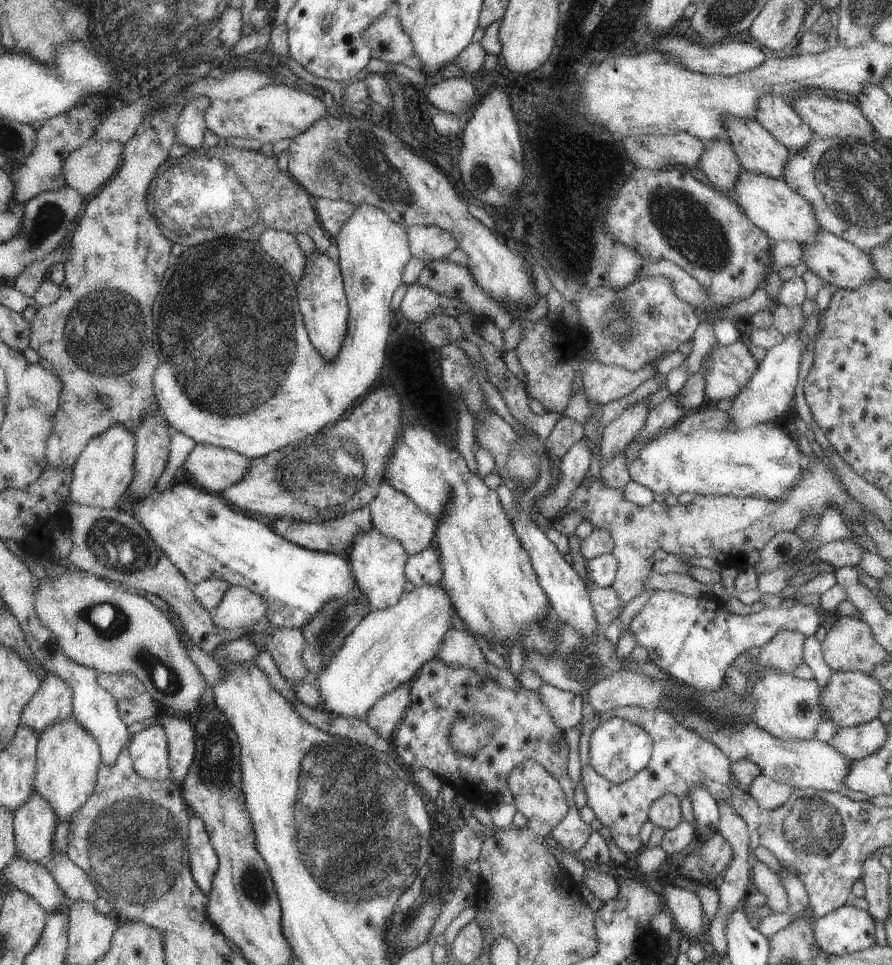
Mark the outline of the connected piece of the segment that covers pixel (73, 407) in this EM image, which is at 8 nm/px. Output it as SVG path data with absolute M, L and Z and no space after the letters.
M167 104L167 106L159 106L157 110L151 110L145 120L137 126L135 134L125 142L125 150L121 166L118 168L116 173L111 179L105 184L101 192L99 192L94 198L90 198L87 201L84 212L77 221L76 230L66 241L71 248L69 248L69 258L67 262L64 262L66 268L65 282L60 284L62 288L62 295L49 306L40 307L37 311L37 316L32 322L31 342L30 347L33 348L39 356L52 363L59 378L64 382L63 395L60 398L61 408L56 414L56 423L51 436L49 436L49 446L47 447L47 458L49 460L48 466L51 468L74 468L78 459L91 439L95 439L96 436L103 434L105 430L115 426L116 423L123 424L125 428L129 428L129 432L133 434L136 432L137 427L144 420L147 414L153 414L153 412L160 412L158 408L158 402L153 392L153 384L151 379L159 360L157 360L157 354L155 354L155 348L153 348L153 328L151 328L151 304L159 292L160 278L163 278L163 273L170 267L169 266L169 248L171 248L171 242L167 238L163 238L161 234L160 225L153 220L151 213L148 211L146 204L146 192L151 183L153 174L156 174L155 168L165 162L167 158L167 150L171 148L171 144L175 142L173 140L173 124L177 122L177 116L183 108L183 104Z

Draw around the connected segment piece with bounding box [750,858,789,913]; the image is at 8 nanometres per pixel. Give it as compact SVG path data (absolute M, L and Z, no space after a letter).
M754 858L751 859L750 866L751 887L757 888L765 896L765 904L775 913L785 912L787 906L787 894L781 885L781 882L773 871L767 869L767 866Z

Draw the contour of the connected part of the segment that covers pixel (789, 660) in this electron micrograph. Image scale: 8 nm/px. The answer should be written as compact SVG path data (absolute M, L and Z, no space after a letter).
M779 630L758 649L757 668L773 668L777 672L792 674L802 662L805 635L797 630Z

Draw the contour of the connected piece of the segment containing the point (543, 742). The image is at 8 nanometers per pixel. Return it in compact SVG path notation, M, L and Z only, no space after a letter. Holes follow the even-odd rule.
M429 659L421 668L419 676L413 680L409 691L409 704L404 710L400 722L396 726L397 734L393 746L395 754L411 771L419 768L428 768L434 772L443 783L446 783L456 791L457 795L463 795L468 801L475 804L490 806L494 803L511 804L511 791L508 787L508 775L512 769L523 762L523 760L535 760L552 776L561 787L566 798L567 814L555 825L550 832L550 841L563 852L575 854L575 852L587 842L591 828L589 824L583 822L579 817L578 808L574 803L574 787L571 780L567 780L567 742L565 742L564 732L559 730L553 722L553 718L547 714L547 710L539 698L537 689L527 690L522 685L505 690L499 684L495 684L491 678L483 678L481 672L469 670L469 668L453 668L447 666L441 660ZM467 714L477 714L477 716L487 716L493 724L495 730L491 732L489 740L473 754L459 754L451 744L449 744L449 728L457 720L457 716L467 716Z

